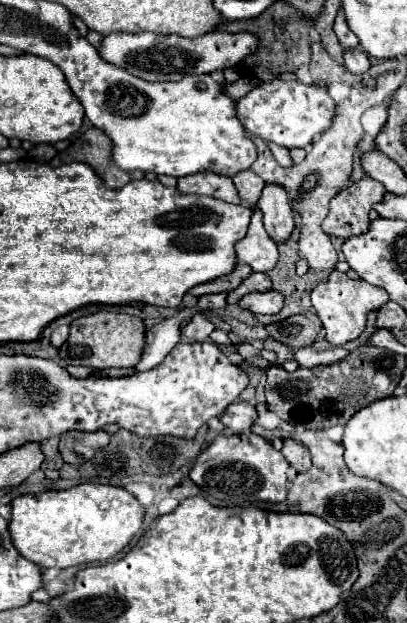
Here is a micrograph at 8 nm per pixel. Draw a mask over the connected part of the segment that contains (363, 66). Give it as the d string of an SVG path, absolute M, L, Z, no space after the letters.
M353 48L353 50L345 50L345 68L351 74L365 74L371 68L371 62L365 52Z

